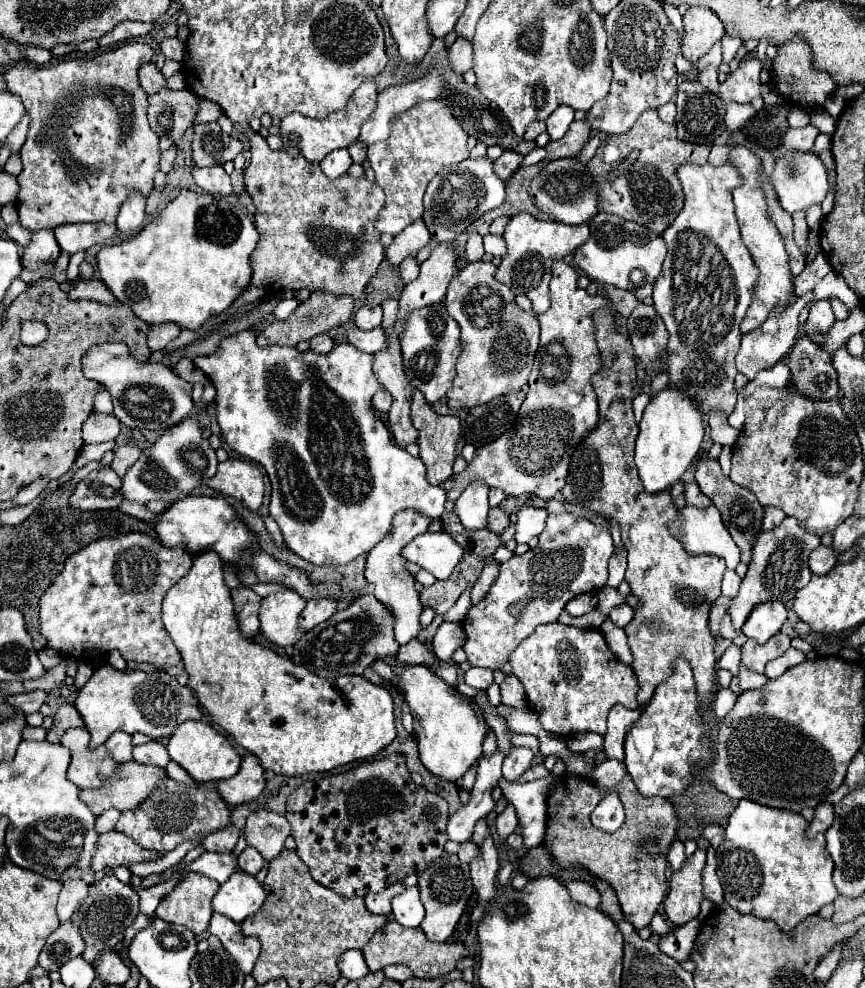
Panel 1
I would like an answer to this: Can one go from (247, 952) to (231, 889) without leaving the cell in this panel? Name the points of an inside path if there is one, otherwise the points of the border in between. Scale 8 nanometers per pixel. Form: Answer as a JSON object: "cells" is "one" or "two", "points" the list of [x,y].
{"cells":"two","points":[[213,913],[223,914],[225,917],[228,917],[230,920],[232,920],[232,922],[235,922],[236,924],[240,925]]}

